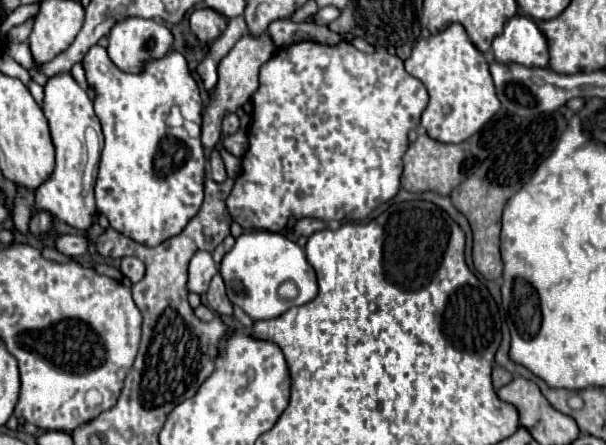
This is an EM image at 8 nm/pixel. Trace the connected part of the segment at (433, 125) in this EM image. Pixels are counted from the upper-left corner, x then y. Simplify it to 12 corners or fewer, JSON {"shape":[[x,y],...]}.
{"shape":[[460,23],[418,41],[422,127],[462,143],[500,109],[488,61]]}

